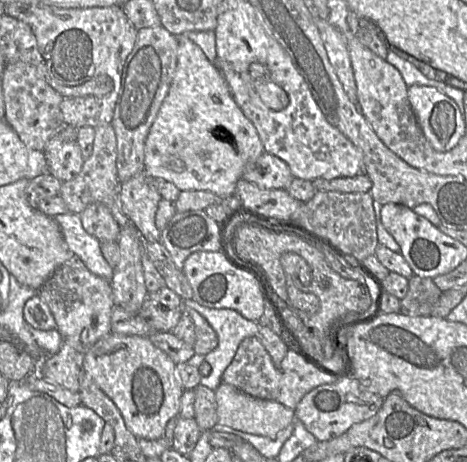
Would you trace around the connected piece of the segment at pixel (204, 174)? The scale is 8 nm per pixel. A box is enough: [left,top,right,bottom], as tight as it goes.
[144,35,264,198]

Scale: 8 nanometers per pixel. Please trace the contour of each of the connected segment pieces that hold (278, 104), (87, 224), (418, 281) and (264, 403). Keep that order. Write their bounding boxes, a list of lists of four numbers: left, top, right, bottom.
[[249,62,289,111],[80,203,120,243],[400,275,441,317],[215,383,296,436]]

